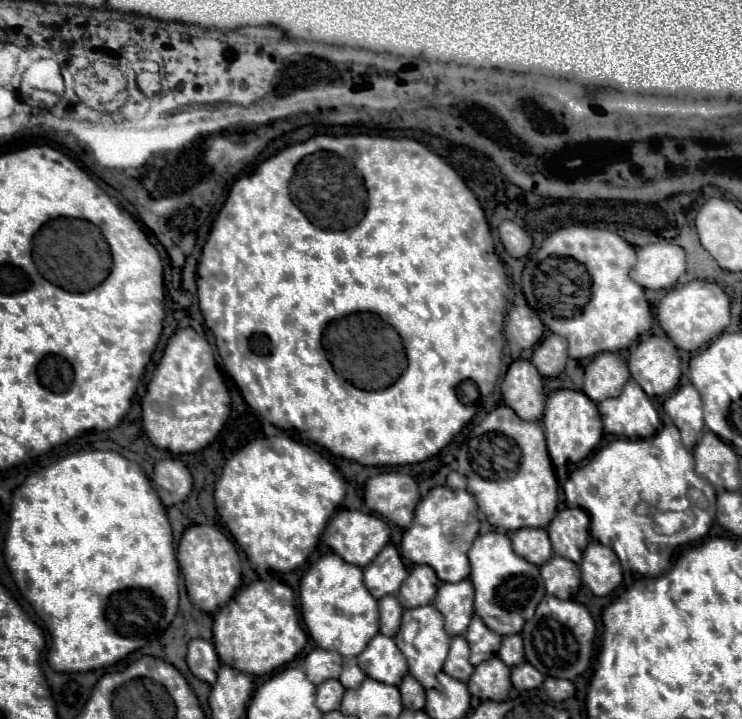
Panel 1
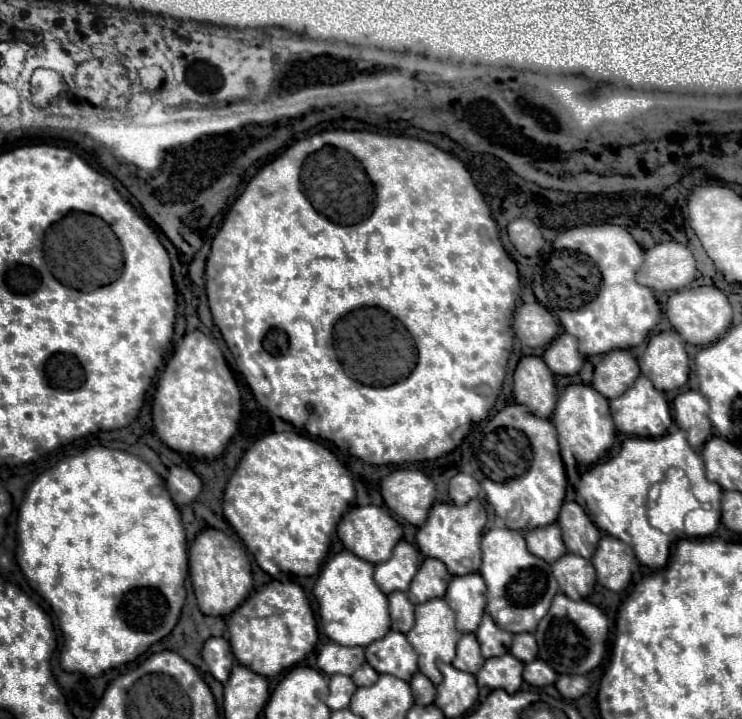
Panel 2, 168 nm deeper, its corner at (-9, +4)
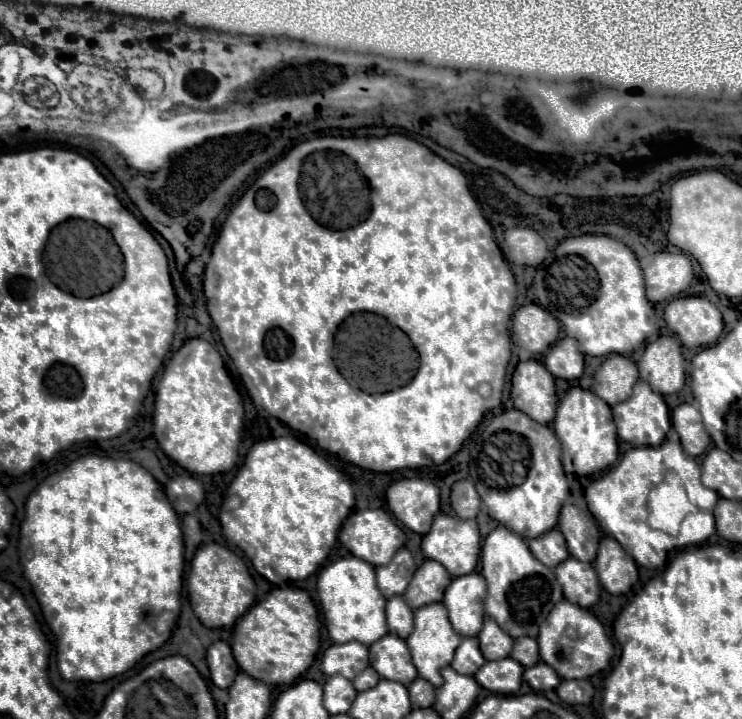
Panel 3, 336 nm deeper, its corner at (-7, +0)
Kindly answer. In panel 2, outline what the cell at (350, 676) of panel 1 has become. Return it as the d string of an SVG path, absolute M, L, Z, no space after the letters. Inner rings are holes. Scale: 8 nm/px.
M363 663L363 665L351 675L351 679L355 681L355 685L359 685L359 687L369 687L369 685L373 685L373 683L377 681L377 677L379 677L379 673L373 671L373 667L369 667L369 663Z

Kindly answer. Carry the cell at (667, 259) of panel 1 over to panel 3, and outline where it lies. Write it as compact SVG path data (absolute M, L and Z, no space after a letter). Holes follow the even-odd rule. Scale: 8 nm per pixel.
M661 251L653 255L653 261L645 267L647 299L661 303L683 293L693 281L693 267L685 253Z

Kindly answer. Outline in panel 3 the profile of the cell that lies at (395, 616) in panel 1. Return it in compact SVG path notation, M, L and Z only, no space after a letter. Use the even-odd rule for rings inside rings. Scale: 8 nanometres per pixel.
M395 595L387 599L387 625L391 635L399 635L401 639L409 637L413 631L413 609L407 607L403 597Z

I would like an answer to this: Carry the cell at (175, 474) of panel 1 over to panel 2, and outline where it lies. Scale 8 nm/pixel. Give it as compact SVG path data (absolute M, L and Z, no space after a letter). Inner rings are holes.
M171 467L169 475L165 479L167 489L177 505L187 505L191 503L199 493L201 493L201 479L191 471L183 467Z

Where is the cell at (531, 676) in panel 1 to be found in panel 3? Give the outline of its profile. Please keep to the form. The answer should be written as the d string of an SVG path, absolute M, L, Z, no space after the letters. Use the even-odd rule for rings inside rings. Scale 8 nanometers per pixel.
M539 661L535 667L525 669L523 679L525 679L535 691L549 691L549 689L555 689L555 687L561 683L559 675L557 675L551 667L547 667L543 661Z

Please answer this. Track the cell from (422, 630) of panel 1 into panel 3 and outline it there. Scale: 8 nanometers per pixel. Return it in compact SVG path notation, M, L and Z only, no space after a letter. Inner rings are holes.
M429 603L429 605L423 605L415 611L415 629L407 637L407 647L413 655L413 663L419 671L419 677L427 679L433 687L439 687L443 683L441 669L451 663L453 653L459 647L459 643L461 643L461 637L453 631L453 627L447 619L447 609L443 607L443 603Z

